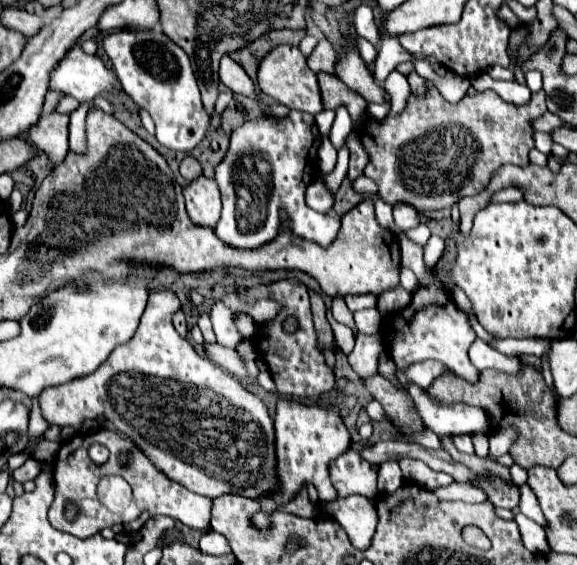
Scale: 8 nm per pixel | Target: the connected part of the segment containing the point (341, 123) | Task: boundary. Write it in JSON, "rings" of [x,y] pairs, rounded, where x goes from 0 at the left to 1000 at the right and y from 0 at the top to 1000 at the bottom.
{"rings":[[[588,189],[584,193],[584,207],[581,207],[581,218],[577,218],[577,228],[574,228],[574,239],[570,239],[570,250],[577,253],[577,260],[588,267],[598,253],[598,242],[612,232],[612,218],[608,218],[608,207],[601,200],[598,189]]]}

